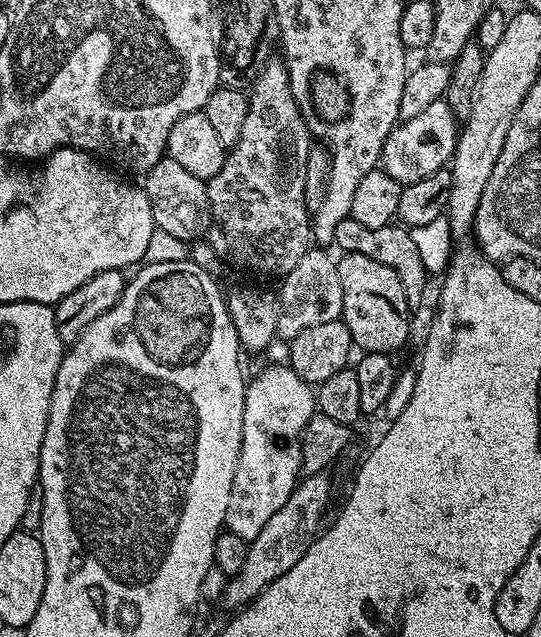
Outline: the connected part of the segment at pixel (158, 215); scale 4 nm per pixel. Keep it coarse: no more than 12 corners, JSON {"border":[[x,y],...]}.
{"border":[[167,156],[142,189],[156,228],[187,244],[207,235],[205,179]]}

